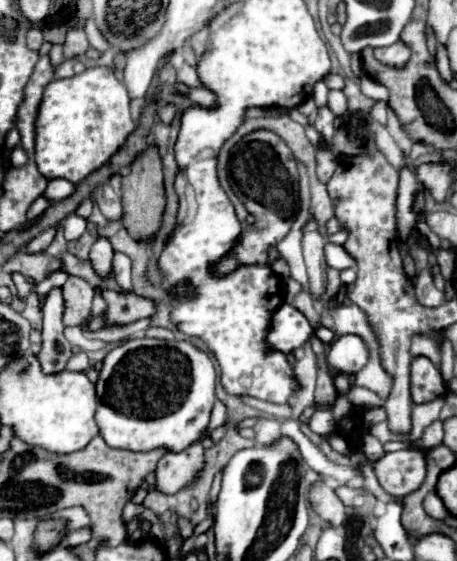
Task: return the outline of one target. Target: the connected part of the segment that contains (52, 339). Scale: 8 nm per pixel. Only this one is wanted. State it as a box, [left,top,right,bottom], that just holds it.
[38,288,72,374]

